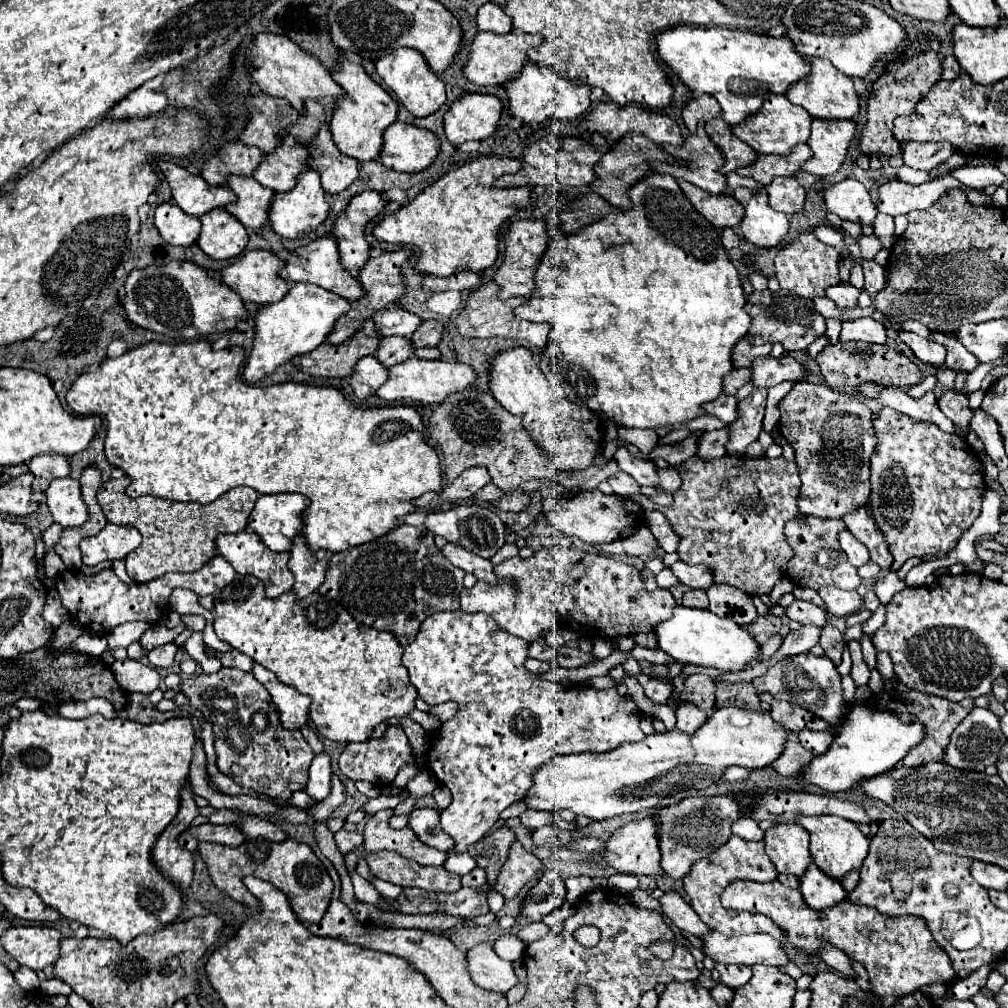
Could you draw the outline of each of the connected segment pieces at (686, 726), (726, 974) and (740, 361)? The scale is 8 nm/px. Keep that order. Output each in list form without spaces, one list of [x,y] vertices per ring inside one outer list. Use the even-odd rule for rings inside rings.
[[[682,703],[676,709],[676,719],[678,719],[676,727],[684,733],[694,733],[696,729],[700,729],[706,723],[706,717],[708,715],[704,711],[700,711],[698,707],[694,707],[690,703]]]
[[[716,965],[716,971],[720,973],[720,981],[732,989],[746,985],[752,977],[752,969],[744,965]]]
[[[746,335],[734,349],[732,353],[732,361],[734,361],[734,367],[750,367],[752,361],[756,359],[756,355],[752,353],[752,337]]]

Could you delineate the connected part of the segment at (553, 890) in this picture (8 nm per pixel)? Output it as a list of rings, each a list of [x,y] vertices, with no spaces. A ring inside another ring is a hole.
[[[546,871],[544,877],[532,887],[528,897],[524,899],[520,923],[542,921],[550,911],[560,907],[564,901],[566,901],[564,879],[556,871]]]

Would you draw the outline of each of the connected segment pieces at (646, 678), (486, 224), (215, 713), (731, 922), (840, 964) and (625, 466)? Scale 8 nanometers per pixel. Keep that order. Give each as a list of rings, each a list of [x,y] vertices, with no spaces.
[[[640,675],[638,677],[638,681],[640,681],[640,685],[644,687],[644,693],[646,693],[646,697],[654,703],[654,705],[662,705],[662,703],[668,703],[668,695],[674,690],[674,685],[664,685],[664,683],[660,683],[660,681],[654,681],[650,675]]]
[[[480,157],[464,165],[452,165],[434,185],[426,187],[414,201],[384,217],[374,227],[374,237],[386,243],[414,245],[422,257],[416,269],[424,275],[448,277],[458,271],[484,271],[498,257],[498,237],[502,225],[532,199],[530,187],[496,189],[494,181],[504,173],[522,169],[518,159]]]
[[[222,667],[212,675],[186,677],[180,683],[180,691],[212,723],[218,769],[224,775],[232,777],[240,787],[254,789],[266,797],[290,799],[292,793],[306,787],[314,753],[302,733],[282,729],[270,693],[252,673]]]
[[[732,835],[728,839],[728,843],[724,843],[720,849],[716,849],[714,853],[710,853],[704,859],[698,859],[690,873],[684,877],[684,891],[690,897],[690,905],[696,909],[696,913],[700,915],[700,919],[710,925],[714,931],[722,933],[722,935],[750,935],[750,933],[768,933],[774,939],[778,939],[780,943],[786,943],[786,933],[782,933],[782,929],[778,929],[778,925],[774,925],[774,921],[770,921],[770,917],[762,915],[762,913],[748,913],[748,911],[732,911],[732,909],[724,909],[720,903],[720,895],[722,889],[726,885],[730,885],[736,879],[752,879],[752,881],[760,881],[760,883],[768,883],[768,881],[776,881],[778,871],[774,869],[774,863],[770,861],[770,857],[766,857],[764,851],[764,841],[746,841],[740,839],[738,835]]]
[[[830,941],[822,943],[822,947],[818,949],[816,955],[818,955],[826,965],[830,965],[832,969],[840,971],[840,973],[846,975],[846,977],[856,979],[852,967],[850,967],[850,959],[846,957],[846,953],[842,953],[842,949],[834,949],[834,945],[830,945]]]
[[[620,447],[614,457],[616,457],[620,469],[626,471],[628,475],[632,475],[642,487],[658,487],[660,485],[658,469],[656,469],[656,465],[652,461],[644,461],[640,457],[632,457],[626,451],[626,447]]]

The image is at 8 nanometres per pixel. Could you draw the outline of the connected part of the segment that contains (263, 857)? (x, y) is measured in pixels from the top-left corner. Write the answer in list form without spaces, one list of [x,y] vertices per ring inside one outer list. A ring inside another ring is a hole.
[[[256,837],[256,839],[246,839],[240,847],[202,843],[202,845],[198,845],[198,849],[200,849],[202,859],[208,865],[210,877],[216,883],[216,887],[252,911],[260,909],[260,901],[256,901],[256,897],[246,889],[246,885],[242,885],[242,879],[246,875],[264,879],[264,881],[276,885],[280,891],[284,891],[294,913],[302,921],[318,923],[322,919],[322,913],[326,913],[326,909],[330,905],[334,883],[332,883],[326,867],[322,865],[322,861],[314,855],[314,851],[306,843],[298,843],[292,839],[276,843],[276,841],[270,841],[264,837]]]

